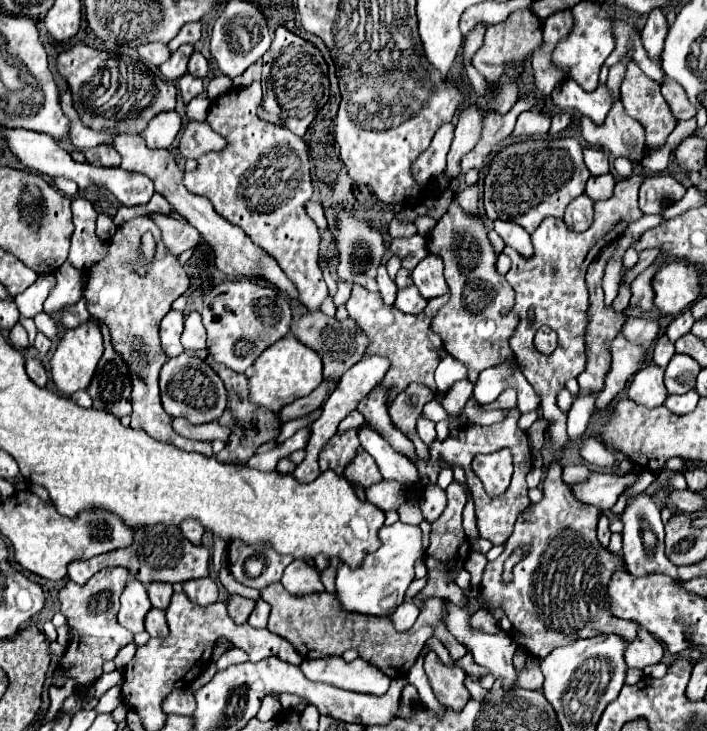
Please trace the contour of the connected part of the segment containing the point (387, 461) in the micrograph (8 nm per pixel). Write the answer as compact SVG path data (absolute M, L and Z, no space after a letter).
M370 427L358 429L360 445L376 459L378 469L384 479L394 479L404 483L406 487L418 483L418 467L410 463L410 459L402 453L396 453L390 443L380 437L380 433L372 431Z

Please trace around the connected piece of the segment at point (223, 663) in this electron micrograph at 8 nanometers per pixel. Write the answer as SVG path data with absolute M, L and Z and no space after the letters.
M230 649L230 651L226 651L226 653L218 659L218 669L226 669L226 667L230 667L230 665L234 665L234 663L244 663L244 661L248 661L248 653L246 653L246 651Z

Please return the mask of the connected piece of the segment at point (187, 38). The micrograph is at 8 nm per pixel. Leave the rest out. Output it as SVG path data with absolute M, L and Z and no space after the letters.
M186 23L182 29L180 29L180 33L168 43L168 49L174 53L180 45L186 45L186 43L196 43L198 39L200 39L200 29L202 29L202 25L200 23Z

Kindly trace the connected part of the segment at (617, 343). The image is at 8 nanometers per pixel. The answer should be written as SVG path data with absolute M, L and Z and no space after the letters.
M622 333L614 339L614 343L612 343L612 367L606 375L604 389L598 393L598 399L596 399L598 409L608 407L608 403L622 391L622 387L626 385L630 375L634 375L642 367L644 355L646 355L644 347L632 345L630 341L624 339Z

